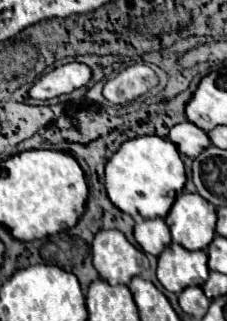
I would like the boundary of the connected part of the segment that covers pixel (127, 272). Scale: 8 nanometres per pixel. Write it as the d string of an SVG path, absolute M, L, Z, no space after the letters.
M98 231L92 243L94 267L110 285L126 285L148 267L146 255L120 231Z

